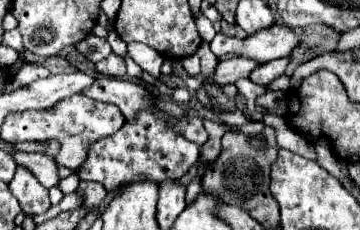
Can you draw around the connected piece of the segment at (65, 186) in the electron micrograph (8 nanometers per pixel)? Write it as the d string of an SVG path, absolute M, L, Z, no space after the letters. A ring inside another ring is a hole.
M71 174L65 179L59 181L59 188L64 195L70 194L76 191L80 182L80 178L77 174Z

